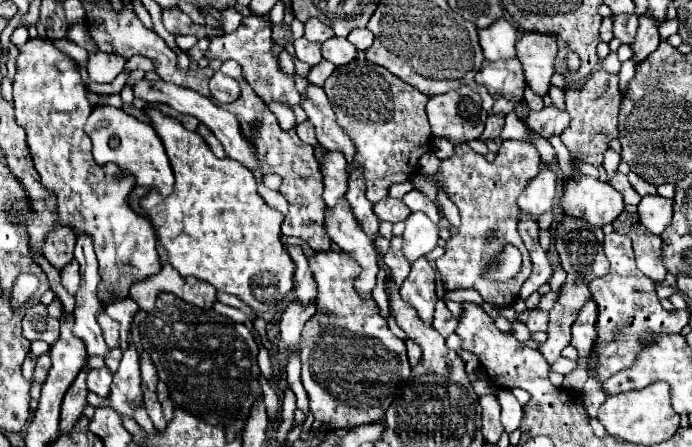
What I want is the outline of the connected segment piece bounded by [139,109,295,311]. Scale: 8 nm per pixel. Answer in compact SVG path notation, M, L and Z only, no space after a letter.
M155 109L149 111L149 117L167 149L175 173L175 189L169 197L161 197L159 193L149 191L145 197L141 197L139 205L149 215L155 235L167 251L169 263L179 271L179 275L191 275L213 285L217 291L231 293L255 311L269 311L279 307L283 297L293 289L295 275L295 263L281 243L279 227L283 215L263 201L263 197L257 193L257 179L247 167L239 165L239 161L229 157L217 159L211 149L207 149L207 143L199 137L199 133L189 133L173 117L167 117Z

